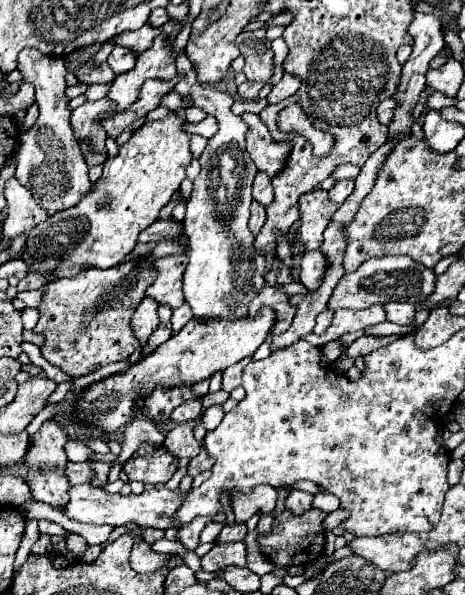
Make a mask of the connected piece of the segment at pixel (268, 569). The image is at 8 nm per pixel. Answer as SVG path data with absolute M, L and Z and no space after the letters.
M256 528L253 531L249 531L244 539L247 546L247 567L259 576L263 576L271 573L275 569L275 564L262 556L257 542L258 535Z

